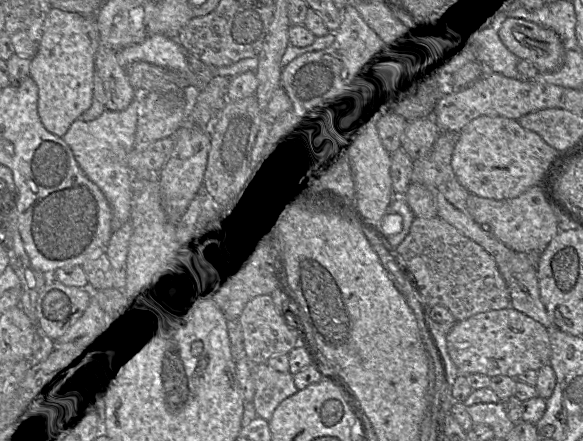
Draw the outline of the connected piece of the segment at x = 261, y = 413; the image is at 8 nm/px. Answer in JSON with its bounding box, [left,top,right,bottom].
[251,363,298,421]

